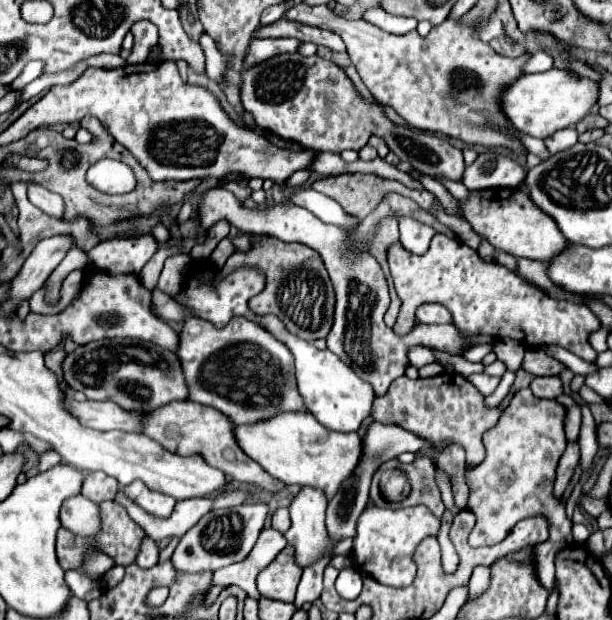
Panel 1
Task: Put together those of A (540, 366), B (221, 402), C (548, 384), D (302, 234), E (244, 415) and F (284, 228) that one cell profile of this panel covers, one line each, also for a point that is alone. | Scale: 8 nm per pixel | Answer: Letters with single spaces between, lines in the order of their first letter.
A
B E
C
D F

